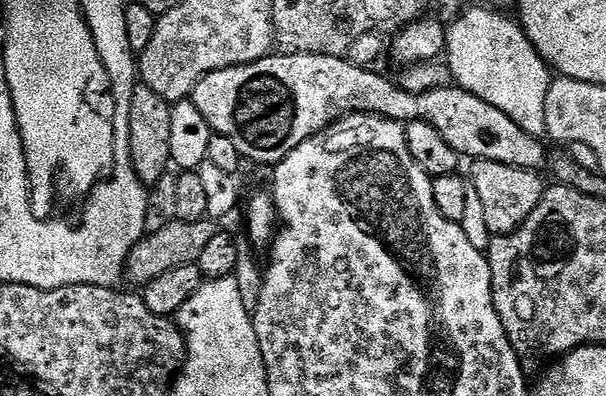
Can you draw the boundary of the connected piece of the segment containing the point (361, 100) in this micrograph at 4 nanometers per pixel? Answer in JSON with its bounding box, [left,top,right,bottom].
[193,53,549,171]

